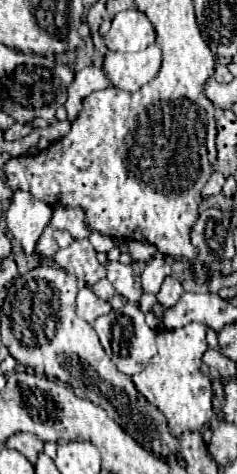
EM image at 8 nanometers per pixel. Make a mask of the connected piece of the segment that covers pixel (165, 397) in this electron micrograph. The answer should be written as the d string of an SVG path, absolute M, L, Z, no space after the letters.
M184 325L174 331L158 331L158 355L150 365L132 377L136 389L156 405L168 419L174 435L182 431L200 431L214 415L212 411L212 381L200 371L202 355L208 349L206 325Z

